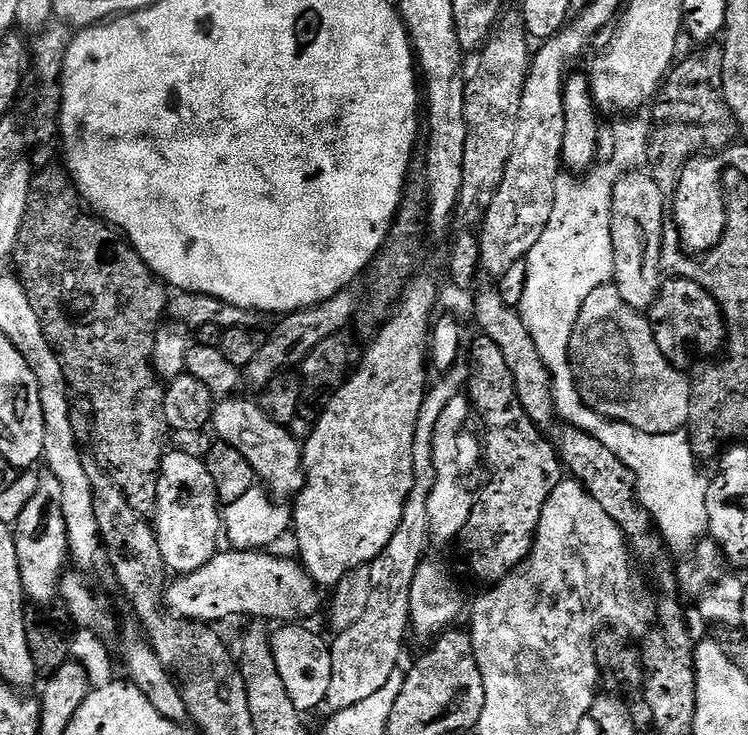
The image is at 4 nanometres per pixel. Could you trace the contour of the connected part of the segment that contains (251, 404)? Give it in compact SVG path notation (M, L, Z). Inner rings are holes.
M224 398L217 403L210 425L211 431L216 431L215 439L239 450L245 456L246 462L254 466L257 477L263 481L273 497L284 502L293 499L304 488L301 443L298 440L296 442L285 425L271 420L255 399L236 399L240 398Z

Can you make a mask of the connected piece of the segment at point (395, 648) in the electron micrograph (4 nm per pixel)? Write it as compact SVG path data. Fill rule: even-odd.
M415 492L406 498L406 506L402 510L402 522L398 522L398 530L394 530L394 538L386 542L386 550L378 554L370 565L370 582L372 583L372 593L370 602L366 605L366 610L362 613L362 618L354 622L344 632L339 633L331 641L332 649L332 669L330 670L330 690L326 701L327 707L331 707L333 713L344 711L348 706L357 705L373 693L377 693L386 686L390 679L390 674L398 669L396 659L400 656L400 647L404 644L404 631L407 633L410 628L408 615L410 614L410 586L414 582L414 574L420 569L421 564L425 563L426 556L424 551L430 548L430 510L428 503L430 494L420 494Z

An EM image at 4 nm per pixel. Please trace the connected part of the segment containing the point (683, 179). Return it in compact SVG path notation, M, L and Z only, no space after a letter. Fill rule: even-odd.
M712 154L695 156L684 164L674 186L674 222L676 235L685 252L701 256L721 241L726 228L724 164Z

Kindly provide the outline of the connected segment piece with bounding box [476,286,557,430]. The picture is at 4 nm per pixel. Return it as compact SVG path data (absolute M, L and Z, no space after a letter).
M499 287L484 288L476 296L476 324L479 331L490 342L495 342L502 350L502 358L506 358L506 366L514 378L514 390L518 394L518 402L522 402L522 410L541 430L548 430L552 420L557 419L552 376L548 367L542 362L542 354L538 354L538 346L534 346L534 338L530 338L530 330L526 330L526 322L519 311L506 302L502 302Z

